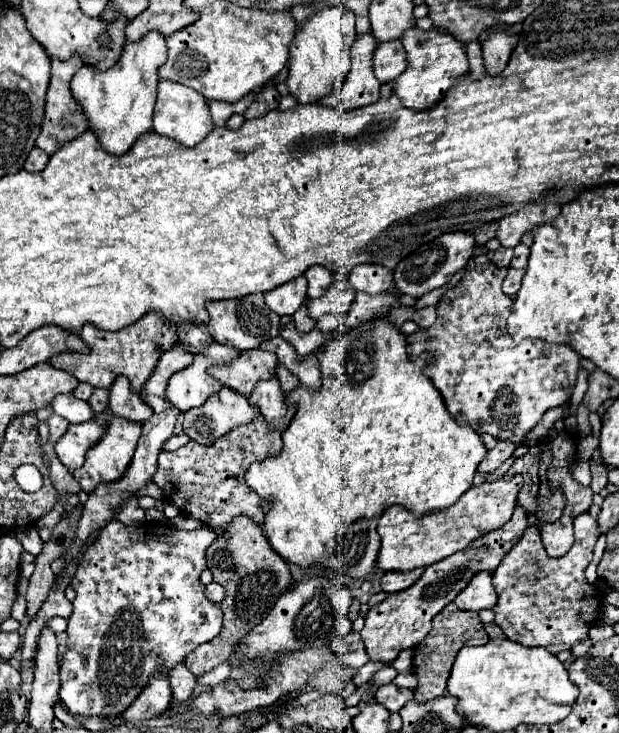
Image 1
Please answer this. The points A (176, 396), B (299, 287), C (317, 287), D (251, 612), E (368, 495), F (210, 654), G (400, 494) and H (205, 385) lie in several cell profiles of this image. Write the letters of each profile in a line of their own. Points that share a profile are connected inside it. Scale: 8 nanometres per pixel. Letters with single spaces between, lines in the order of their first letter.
A H
B
C
D F
E G

